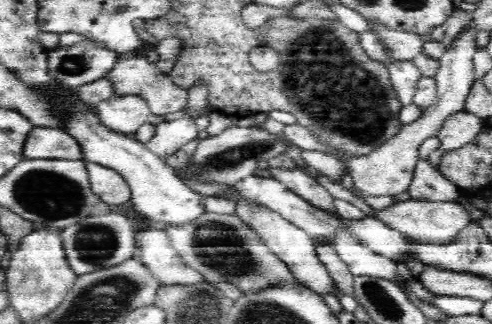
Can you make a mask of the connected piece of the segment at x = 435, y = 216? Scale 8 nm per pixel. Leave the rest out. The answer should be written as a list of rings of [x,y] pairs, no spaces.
[[[411,198],[397,202],[383,211],[375,211],[375,218],[387,226],[396,228],[403,236],[422,243],[447,244],[455,242],[462,229],[473,220],[465,205],[457,202],[435,202]]]

